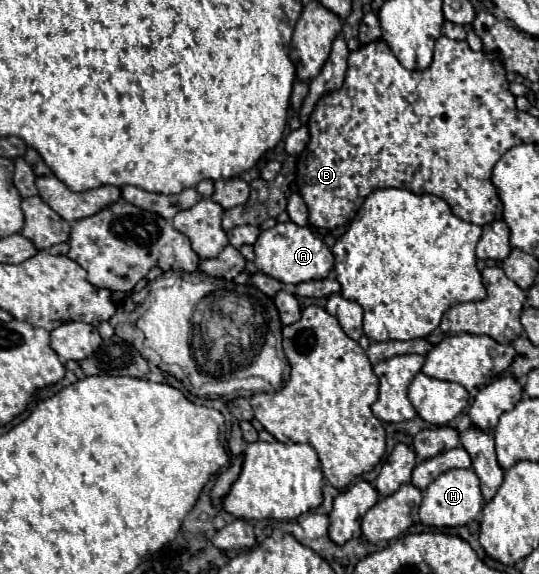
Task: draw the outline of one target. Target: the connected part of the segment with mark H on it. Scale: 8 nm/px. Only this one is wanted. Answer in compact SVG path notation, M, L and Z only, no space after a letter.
M450 469L442 473L432 485L428 485L418 515L426 527L462 527L476 519L482 505L484 499L480 493L478 475L472 469Z

